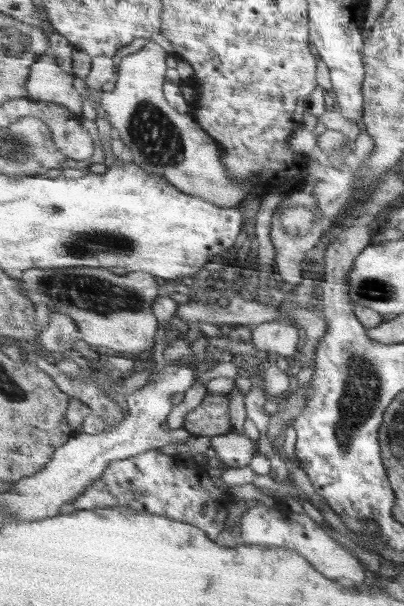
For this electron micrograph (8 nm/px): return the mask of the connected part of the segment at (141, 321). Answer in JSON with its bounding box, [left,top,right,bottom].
[23,267,161,354]

